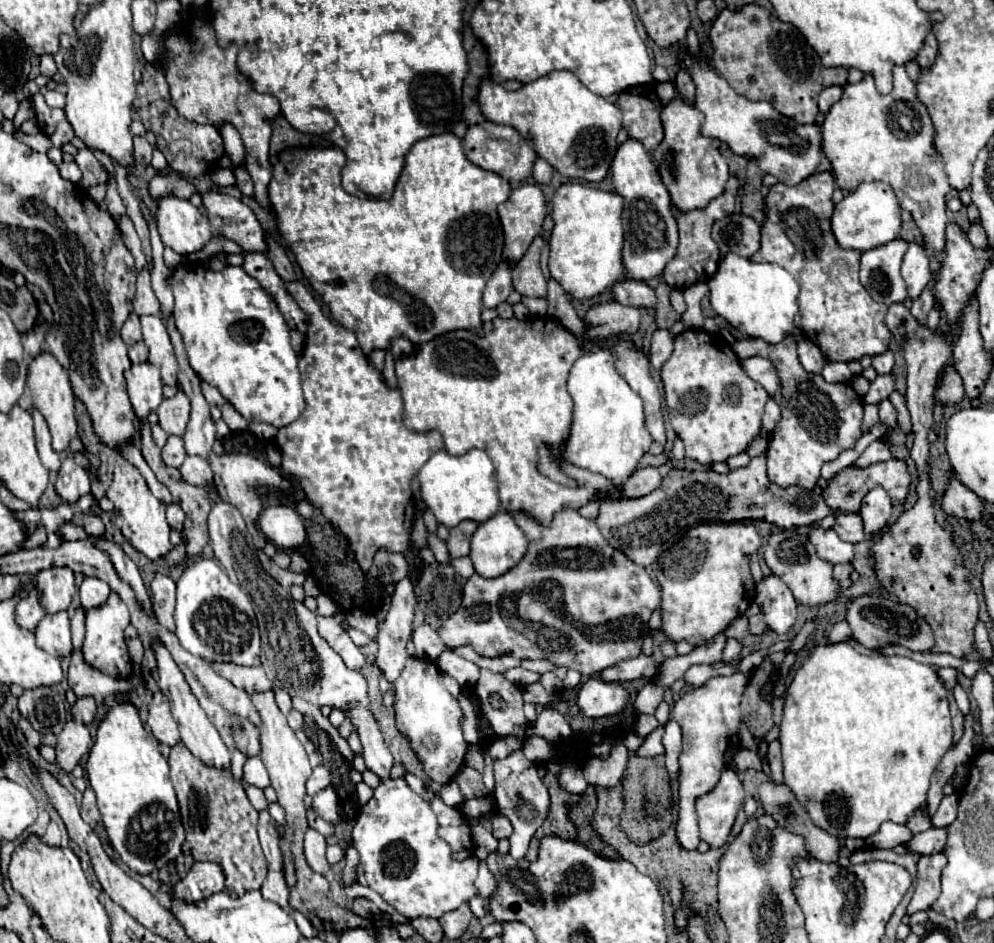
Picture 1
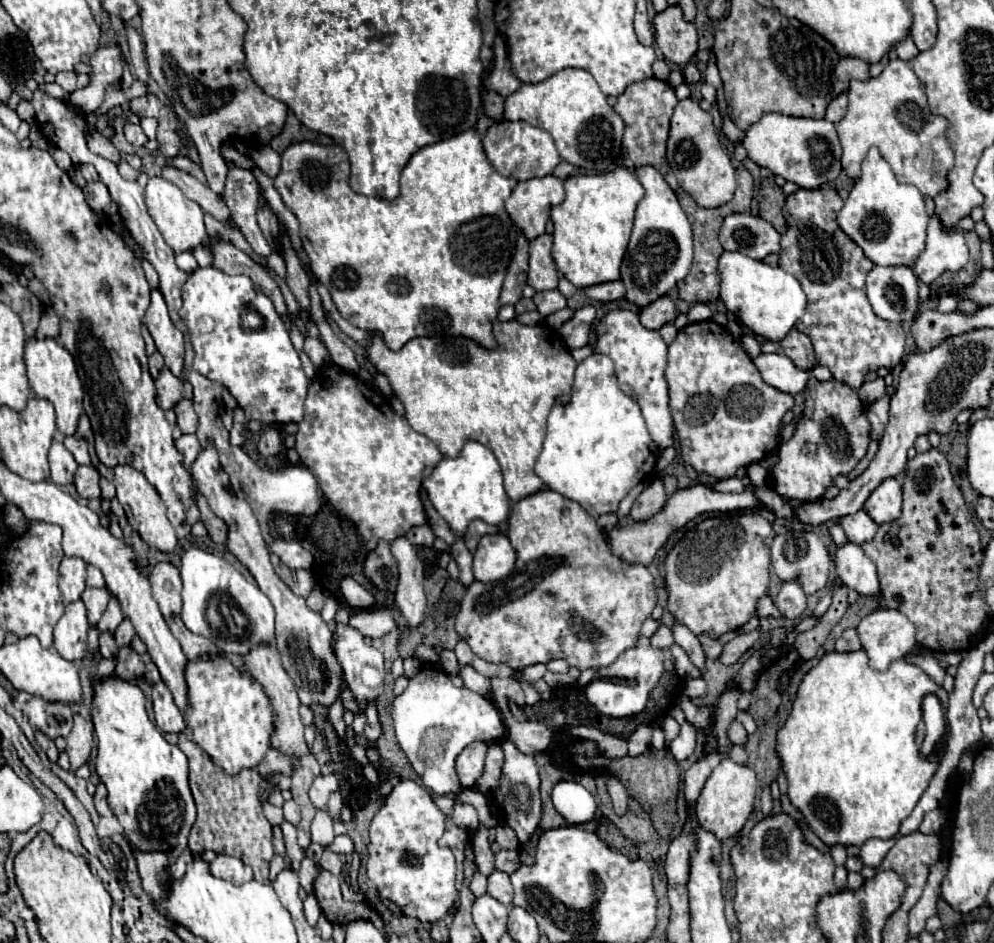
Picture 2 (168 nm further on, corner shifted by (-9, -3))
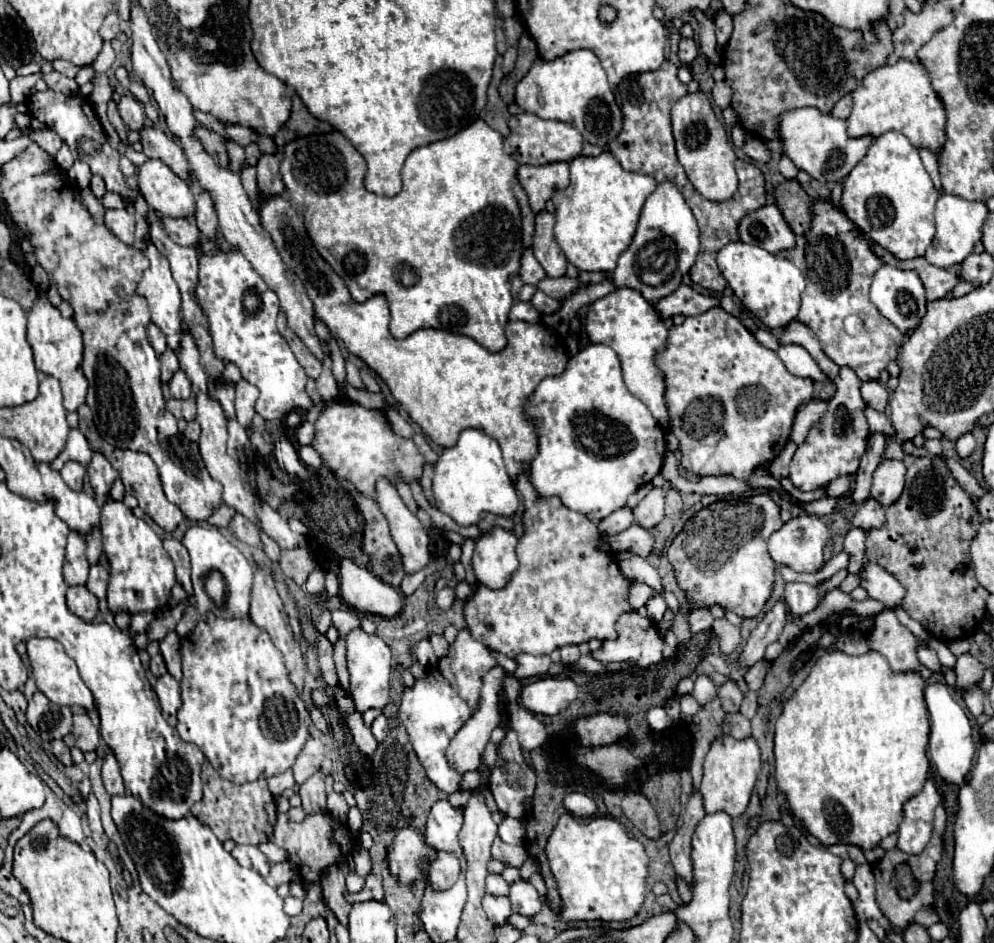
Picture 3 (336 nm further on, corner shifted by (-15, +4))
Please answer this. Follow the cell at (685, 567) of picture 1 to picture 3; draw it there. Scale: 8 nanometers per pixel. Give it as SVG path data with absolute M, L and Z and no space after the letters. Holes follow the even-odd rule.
M754 494L750 498L740 500L718 500L706 508L702 508L698 514L694 514L682 532L672 540L666 556L670 564L674 566L678 586L686 592L686 596L700 606L712 606L718 604L722 608L732 610L740 618L754 618L766 600L772 594L774 584L774 560L768 554L766 542L772 532L782 528L780 508L772 500L770 494Z

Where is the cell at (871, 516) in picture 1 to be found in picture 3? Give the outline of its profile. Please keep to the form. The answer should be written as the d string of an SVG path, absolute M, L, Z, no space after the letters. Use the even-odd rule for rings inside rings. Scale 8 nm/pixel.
M882 458L878 468L874 470L872 498L884 506L896 502L904 490L904 476L906 476L906 464L902 460Z

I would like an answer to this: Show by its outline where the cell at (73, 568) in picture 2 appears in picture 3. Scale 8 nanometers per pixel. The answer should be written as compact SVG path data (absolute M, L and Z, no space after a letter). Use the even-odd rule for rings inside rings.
M70 532L64 560L64 582L68 586L86 584L88 580L88 560L86 560L86 542L78 532Z

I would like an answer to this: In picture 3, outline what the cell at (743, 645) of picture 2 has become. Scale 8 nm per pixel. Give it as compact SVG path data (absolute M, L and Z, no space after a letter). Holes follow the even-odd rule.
M716 618L712 626L714 626L714 636L718 638L722 650L730 652L740 644L740 630L732 626L726 618Z

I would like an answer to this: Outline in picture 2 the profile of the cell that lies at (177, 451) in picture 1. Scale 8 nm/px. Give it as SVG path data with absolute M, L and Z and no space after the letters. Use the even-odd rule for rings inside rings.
M182 435L182 437L176 441L176 449L184 455L186 467L190 467L190 465L196 461L196 457L198 457L198 453L200 453L202 447L200 447L196 435Z

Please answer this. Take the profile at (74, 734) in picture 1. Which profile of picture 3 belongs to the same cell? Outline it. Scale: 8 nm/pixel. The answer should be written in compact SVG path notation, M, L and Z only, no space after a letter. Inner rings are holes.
M76 712L74 714L74 730L72 730L72 734L76 738L76 746L82 752L96 750L96 746L100 742L100 732L92 724L92 720L90 720L90 716L86 712Z

